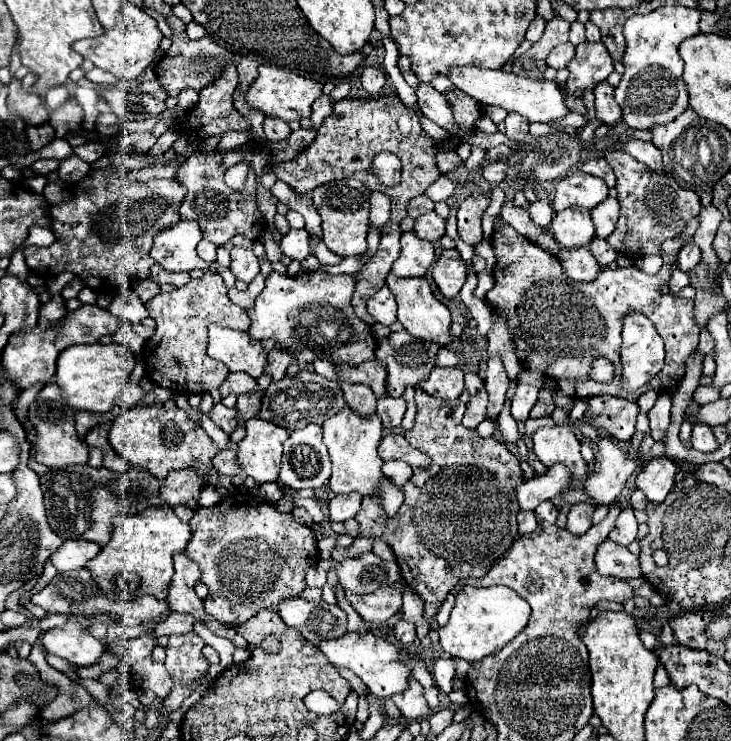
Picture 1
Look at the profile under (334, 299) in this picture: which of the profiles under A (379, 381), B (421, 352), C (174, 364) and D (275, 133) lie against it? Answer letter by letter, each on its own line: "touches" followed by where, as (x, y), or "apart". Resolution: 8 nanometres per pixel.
A: touches (354, 365)
B: touches (375, 348)
C: touches (248, 318)
D: apart

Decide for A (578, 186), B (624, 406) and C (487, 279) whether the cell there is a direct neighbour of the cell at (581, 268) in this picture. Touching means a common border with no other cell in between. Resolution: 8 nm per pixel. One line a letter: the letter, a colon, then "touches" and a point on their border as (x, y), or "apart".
A: apart
B: touches (574, 280)
C: apart

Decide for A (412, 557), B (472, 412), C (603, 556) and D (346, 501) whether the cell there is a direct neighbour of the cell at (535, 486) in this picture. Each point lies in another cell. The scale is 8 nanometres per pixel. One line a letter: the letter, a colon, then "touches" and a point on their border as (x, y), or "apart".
A: touches (515, 493)
B: apart
C: apart
D: apart

